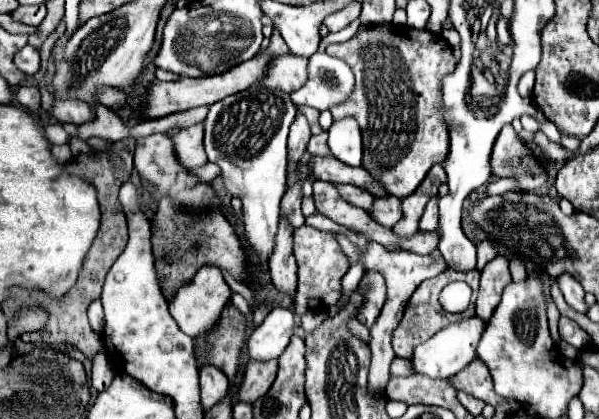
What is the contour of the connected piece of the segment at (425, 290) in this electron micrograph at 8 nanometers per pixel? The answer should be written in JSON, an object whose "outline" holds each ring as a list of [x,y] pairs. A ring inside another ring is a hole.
{"outline":[[[447,267],[441,275],[437,275],[437,277],[433,277],[433,279],[423,281],[423,285],[419,285],[419,289],[413,293],[411,301],[407,303],[401,325],[399,325],[399,327],[395,329],[395,333],[393,333],[393,351],[395,351],[395,355],[397,355],[397,357],[405,357],[405,359],[409,359],[409,357],[411,357],[411,353],[413,353],[413,349],[415,349],[415,345],[419,345],[419,343],[427,341],[427,339],[429,339],[429,337],[433,337],[437,331],[441,331],[445,325],[449,325],[449,323],[453,323],[453,321],[459,321],[459,319],[465,319],[465,317],[475,315],[475,306],[479,290],[479,275],[481,275],[481,273],[479,273],[477,269],[467,271],[467,273],[461,273],[461,271],[455,271],[455,269]],[[451,281],[465,281],[465,283],[467,283],[473,291],[469,307],[466,311],[463,311],[463,313],[457,313],[457,315],[447,313],[447,311],[441,307],[441,303],[439,303],[439,293],[441,293],[441,291],[443,291],[443,287],[445,287],[447,283],[451,283]]]}

